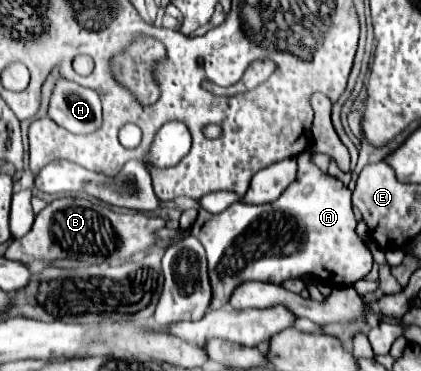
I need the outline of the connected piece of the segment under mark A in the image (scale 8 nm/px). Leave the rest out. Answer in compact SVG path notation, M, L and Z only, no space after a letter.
M309 151L299 155L297 179L277 201L263 205L239 201L217 215L199 209L191 233L207 251L213 289L209 309L227 305L233 291L245 281L283 283L309 273L331 287L353 285L367 277L373 265L371 253L355 233L355 227L351 191L337 177L323 173L311 161Z

